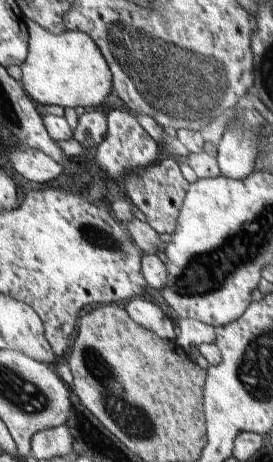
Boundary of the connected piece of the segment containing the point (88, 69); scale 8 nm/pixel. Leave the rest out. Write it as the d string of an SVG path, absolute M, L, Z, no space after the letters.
M27 20L28 54L20 66L26 94L36 103L61 107L95 107L104 103L112 91L112 71L99 46L83 32L67 30L54 34L34 21Z

